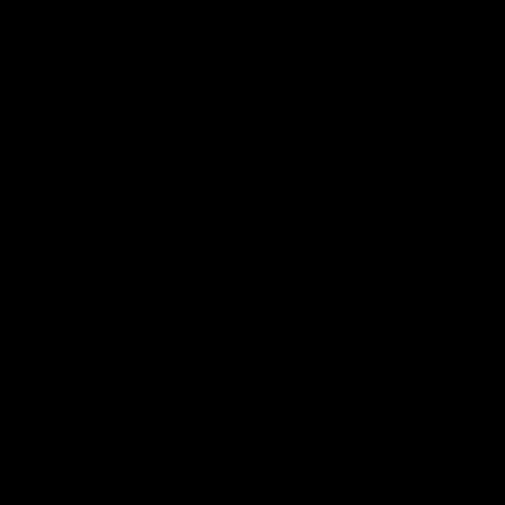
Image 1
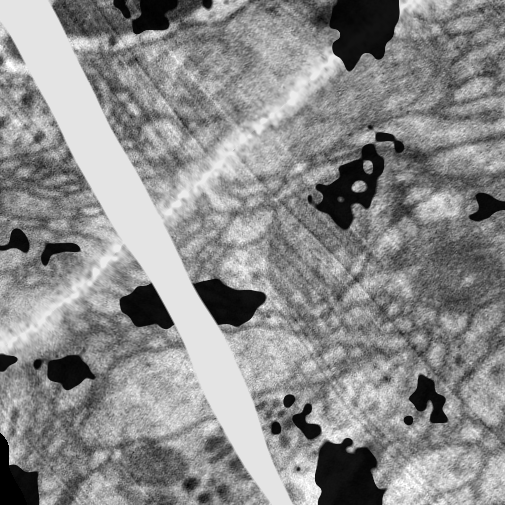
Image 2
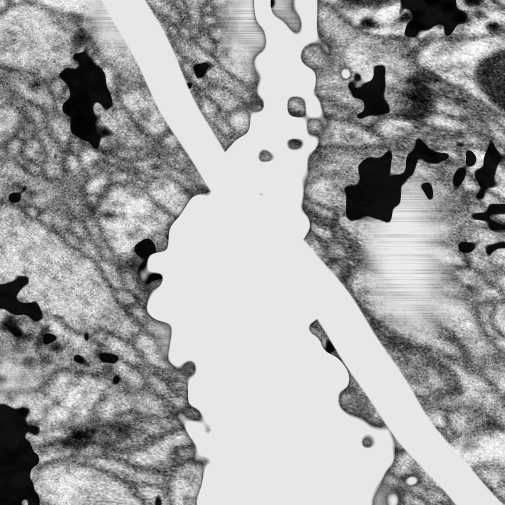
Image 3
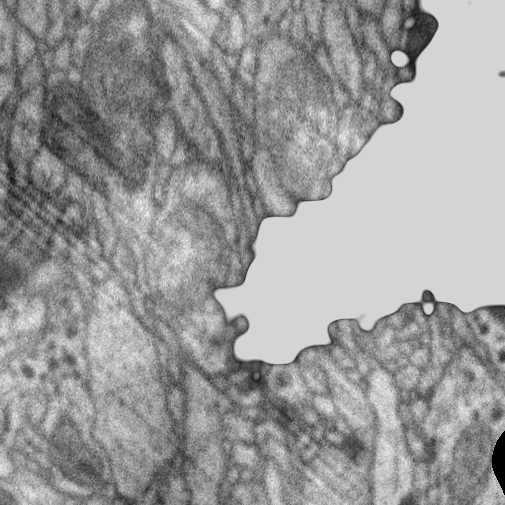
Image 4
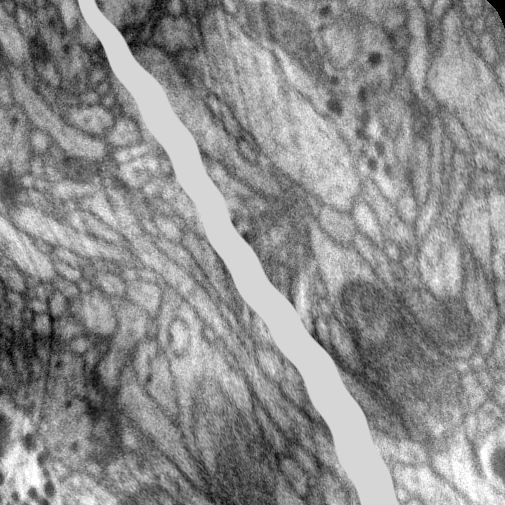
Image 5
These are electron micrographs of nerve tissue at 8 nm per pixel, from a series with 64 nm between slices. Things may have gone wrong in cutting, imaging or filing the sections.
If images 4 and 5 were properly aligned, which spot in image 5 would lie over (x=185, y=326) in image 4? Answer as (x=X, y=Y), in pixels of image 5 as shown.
(x=254, y=191)

